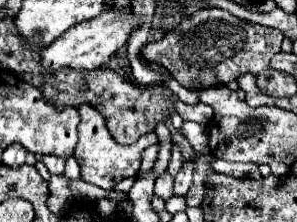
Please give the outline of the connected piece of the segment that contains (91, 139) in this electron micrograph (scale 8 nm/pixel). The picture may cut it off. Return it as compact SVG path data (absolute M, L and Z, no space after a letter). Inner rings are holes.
M79 105L79 115L81 115L81 123L79 123L79 143L75 147L75 157L79 159L79 165L81 165L81 179L103 189L113 189L115 179L121 181L137 176L141 153L145 147L157 143L157 135L147 133L143 139L131 145L119 145L103 125L103 115L97 113L97 109L91 109L89 105Z

